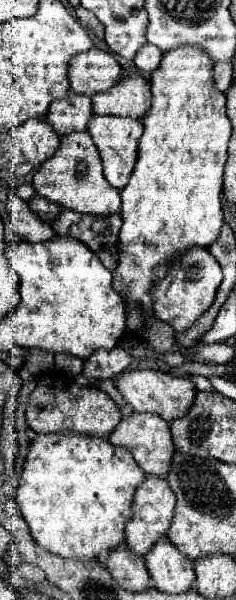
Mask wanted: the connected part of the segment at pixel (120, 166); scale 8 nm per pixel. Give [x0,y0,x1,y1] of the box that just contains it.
[88,115,144,189]

